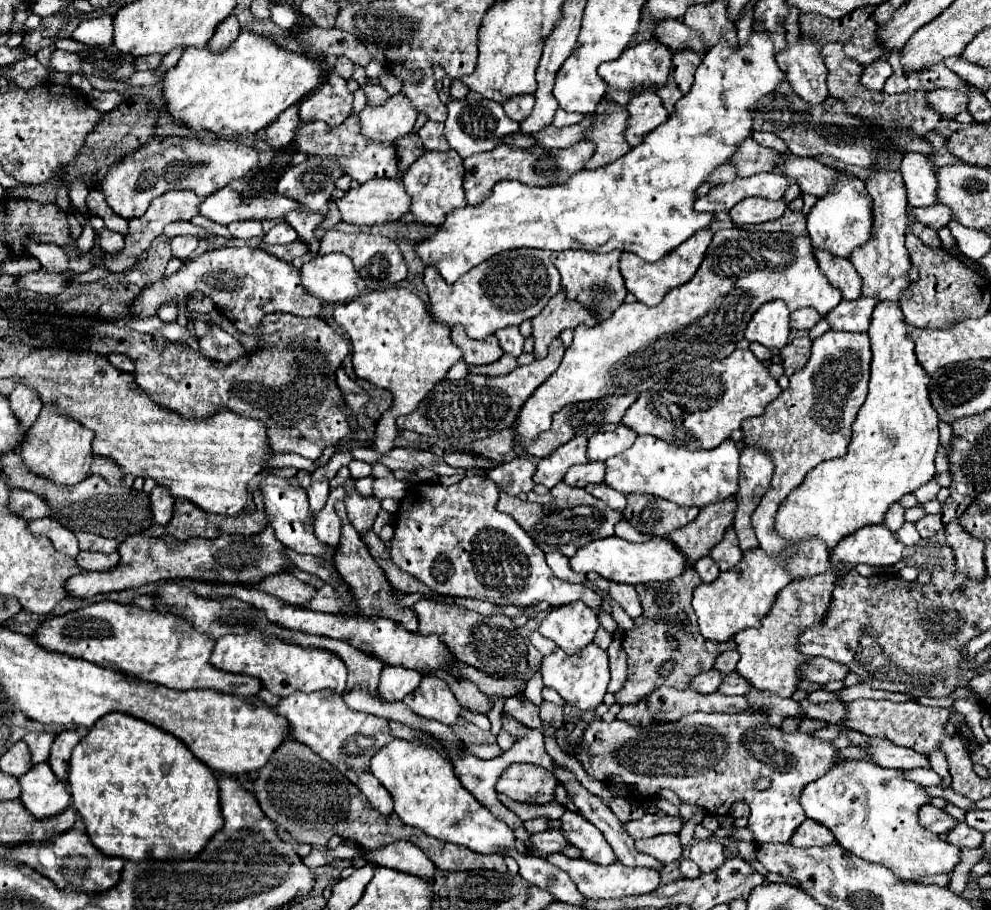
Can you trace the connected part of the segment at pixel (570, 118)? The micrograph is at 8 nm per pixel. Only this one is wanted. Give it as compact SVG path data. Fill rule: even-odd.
M558 109L556 111L556 117L554 117L554 121L552 121L552 125L554 127L568 127L568 125L576 125L576 123L580 123L584 117L582 115L570 115L570 113L566 113L566 111L562 111L562 109Z

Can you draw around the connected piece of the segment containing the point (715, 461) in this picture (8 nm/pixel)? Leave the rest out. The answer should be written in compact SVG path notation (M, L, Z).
M638 435L636 443L622 455L606 461L604 483L620 493L654 495L682 507L706 507L710 503L734 497L738 487L738 459L740 453L732 439L710 451L688 451L674 443L666 443L652 435Z

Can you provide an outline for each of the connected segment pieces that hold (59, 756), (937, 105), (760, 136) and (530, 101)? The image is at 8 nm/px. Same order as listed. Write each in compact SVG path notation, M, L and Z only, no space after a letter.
M70 729L70 731L62 731L60 735L56 735L54 743L52 743L52 749L50 749L50 767L54 771L54 775L66 783L66 777L68 777L68 761L70 761L70 753L74 749L74 745L80 741L80 735L76 729Z
M930 91L926 101L942 119L954 119L966 109L966 91Z
M756 131L756 133L752 133L752 139L756 143L760 143L760 145L764 145L764 147L774 149L774 151L780 151L780 153L788 151L788 145L774 133L760 133L760 131Z
M532 95L514 97L514 99L510 99L510 101L504 103L506 115L508 115L512 121L516 121L516 123L522 123L522 121L530 115L532 107L534 107L534 97L532 97Z

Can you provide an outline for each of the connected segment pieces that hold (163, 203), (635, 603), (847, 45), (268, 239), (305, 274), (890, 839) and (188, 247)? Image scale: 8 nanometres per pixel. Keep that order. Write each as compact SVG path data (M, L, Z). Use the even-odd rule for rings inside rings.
M186 189L186 191L168 191L166 195L156 197L156 199L150 203L148 211L146 211L142 217L128 220L129 233L128 237L126 237L126 243L124 243L124 249L118 251L116 255L107 253L104 260L98 261L95 264L95 267L108 269L110 273L122 273L122 271L134 267L136 259L138 259L138 257L150 247L152 239L160 235L160 231L162 231L164 225L168 225L168 223L172 223L172 221L182 221L182 219L184 219L184 221L190 221L192 217L198 215L198 207L200 207L200 203L202 203L202 199L200 199L194 191L190 191L190 189Z
M588 575L588 579L602 589L604 593L608 593L632 619L642 615L642 605L640 605L640 597L636 593L636 589L632 585L620 585L620 583L610 583L608 579L602 579L600 575Z
M868 5L868 7L856 9L856 11L840 17L840 19L830 19L830 17L822 17L822 15L800 15L798 17L800 35L814 39L818 45L842 43L846 57L856 61L856 63L862 63L866 67L882 55L882 45L878 45L878 39L876 39L878 23L874 21L874 9L876 9L874 5Z
M282 221L282 223L276 223L276 225L262 237L262 243L266 243L266 245L274 245L274 243L286 245L286 243L292 243L292 241L296 241L296 239L298 239L296 231L294 231L286 221Z
M342 253L316 255L302 267L302 285L318 295L322 303L342 303L358 297L366 283Z
M846 759L846 763L842 761L840 765L832 767L824 777L810 783L806 787L806 791L802 793L800 803L802 803L802 809L806 811L808 819L814 819L814 821L826 825L846 851L850 851L852 855L856 855L864 861L888 867L894 875L900 875L900 879L904 879L904 881L914 881L916 877L924 877L924 875L952 873L952 869L960 863L958 847L940 841L938 835L934 835L918 825L918 809L922 805L926 805L928 799L930 797L924 793L924 787L904 779L900 771L884 769L870 761Z
M186 235L186 237L174 237L172 239L172 255L178 257L178 259L188 259L194 249L198 247L198 237L192 237L192 235Z

